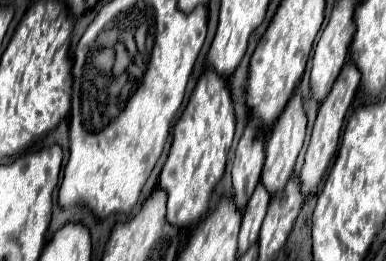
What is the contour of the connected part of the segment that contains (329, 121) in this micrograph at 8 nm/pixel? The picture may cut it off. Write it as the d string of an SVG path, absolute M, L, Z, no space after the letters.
M347 61L331 89L331 93L325 97L325 101L321 103L319 107L319 115L317 115L317 121L313 125L313 131L311 131L311 141L309 141L309 147L307 147L307 153L305 153L305 165L301 169L301 191L303 195L309 195L311 191L315 191L315 187L319 185L321 177L325 175L335 151L337 151L337 143L339 143L339 133L341 133L341 127L343 127L343 119L345 119L345 113L353 101L353 95L359 87L359 79L361 79L361 73L359 69Z

